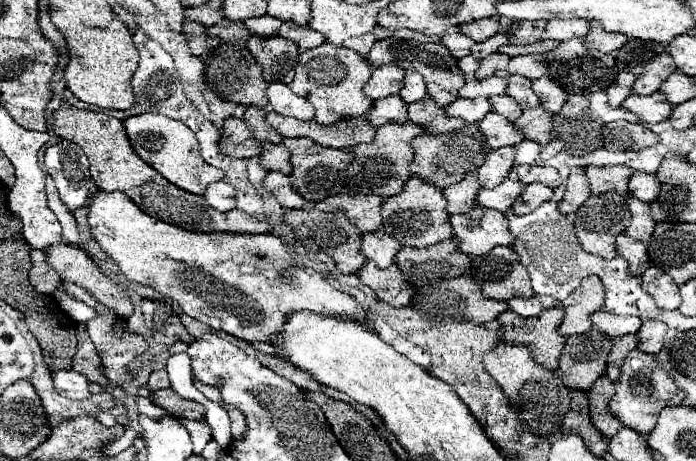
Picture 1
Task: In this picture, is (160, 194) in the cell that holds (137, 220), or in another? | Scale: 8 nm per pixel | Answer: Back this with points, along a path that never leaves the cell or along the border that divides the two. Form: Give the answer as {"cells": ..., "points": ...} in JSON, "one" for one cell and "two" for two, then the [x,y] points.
{"cells":"two","points":[[98,188],[108,192],[120,191],[127,195],[133,203],[136,203],[141,211],[161,221],[178,225],[192,232],[231,232]]}

